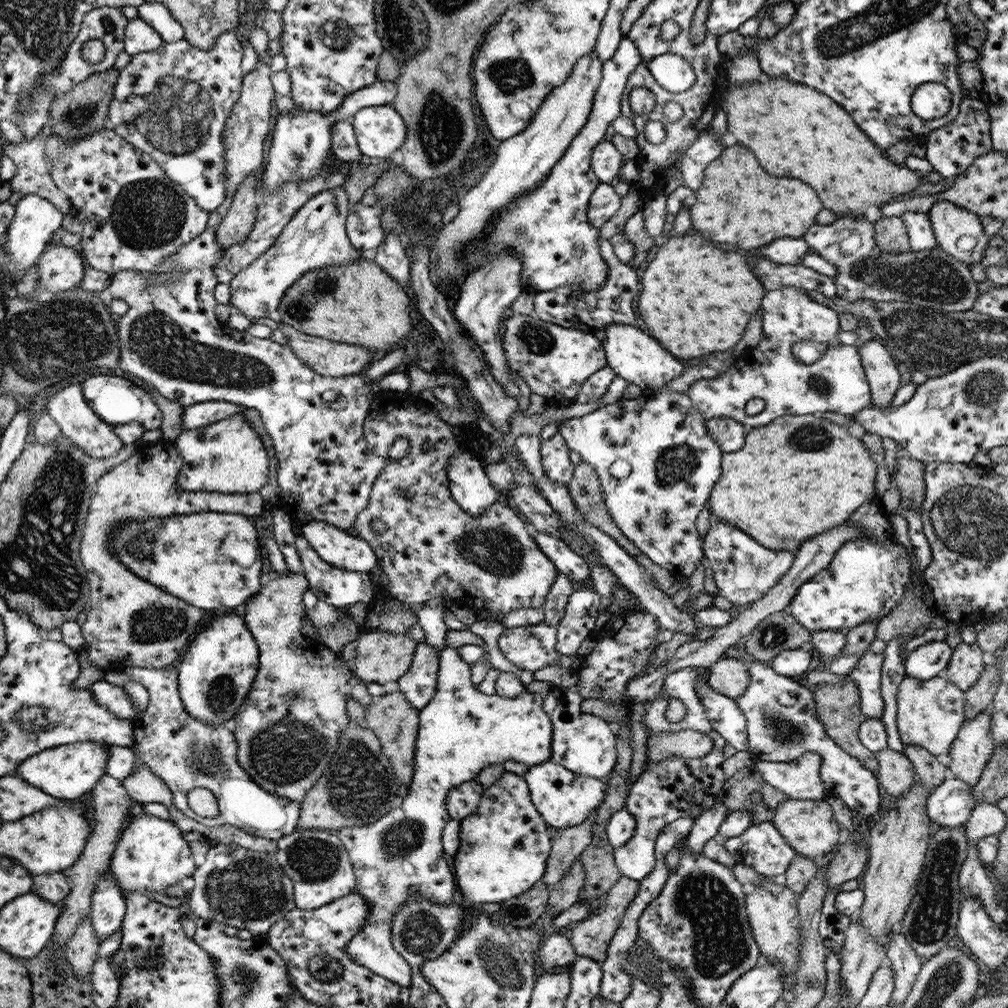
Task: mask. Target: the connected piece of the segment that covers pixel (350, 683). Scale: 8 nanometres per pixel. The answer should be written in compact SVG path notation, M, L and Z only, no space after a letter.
M291 572L270 581L245 605L242 616L251 630L254 642L259 646L259 668L246 702L239 706L231 722L239 744L237 759L250 778L268 792L299 802L306 798L307 792L337 755L340 733L351 722L346 713L346 695L352 696L363 707L374 699L365 682L353 676L346 662L337 657L333 650L322 646L322 656L314 656L316 641L302 631L303 620L306 618L303 594L309 587L304 574Z

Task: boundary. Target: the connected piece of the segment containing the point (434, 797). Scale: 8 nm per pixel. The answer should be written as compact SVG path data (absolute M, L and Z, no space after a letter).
M446 647L442 649L439 654L439 669L437 672L437 687L432 700L428 701L428 704L421 708L419 711L419 729L417 732L417 739L415 744L415 755L414 755L414 772L412 775L412 782L407 788L407 795L394 805L388 814L385 814L380 820L374 822L374 824L362 826L362 827L346 827L340 830L340 840L343 841L343 845L346 846L348 853L350 854L351 864L354 866L355 877L358 878L358 884L356 884L355 892L364 896L364 899L370 903L370 916L364 923L363 929L358 931L351 941L346 944L347 955L351 956L352 960L355 960L360 966L372 970L376 975L382 976L402 987L409 987L411 984L411 966L407 960L404 960L403 956L400 956L399 952L392 944L392 925L396 913L400 911L400 907L410 901L410 896L413 894L419 894L428 899L428 901L436 905L446 905L446 903L452 903L454 899L454 893L456 887L455 877L452 875L452 870L448 866L448 862L444 859L444 852L442 848L442 834L445 824L450 822L450 815L447 811L447 798L450 791L457 786L460 786L463 782L468 780L476 780L483 768L487 766L502 765L506 760L515 760L527 766L536 766L550 760L551 758L551 742L553 737L553 724L548 713L543 709L543 699L539 693L528 693L524 692L516 696L516 698L506 698L494 693L493 695L487 695L480 692L476 685L471 681L471 666L459 655L457 649Z

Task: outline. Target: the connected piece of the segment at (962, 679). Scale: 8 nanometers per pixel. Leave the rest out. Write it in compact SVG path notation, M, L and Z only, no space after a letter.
M960 643L953 648L953 653L945 668L948 680L960 690L966 692L984 670L984 653L977 644Z

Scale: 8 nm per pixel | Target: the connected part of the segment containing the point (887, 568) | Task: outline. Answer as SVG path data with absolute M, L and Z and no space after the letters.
M864 539L845 541L829 567L802 584L790 601L789 612L806 630L846 631L864 621L882 617L894 610L911 582L909 552L899 542Z

